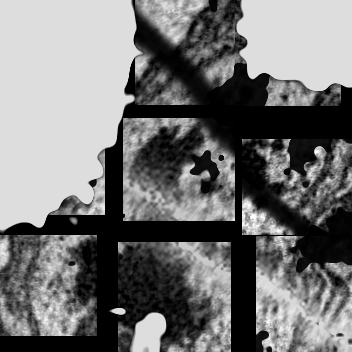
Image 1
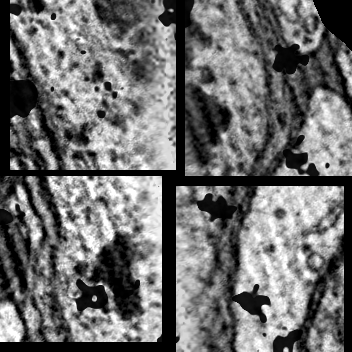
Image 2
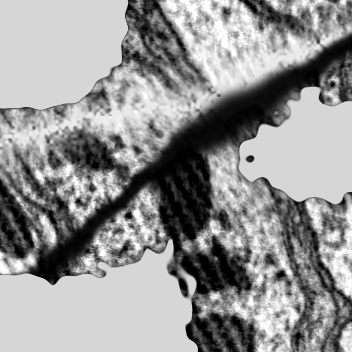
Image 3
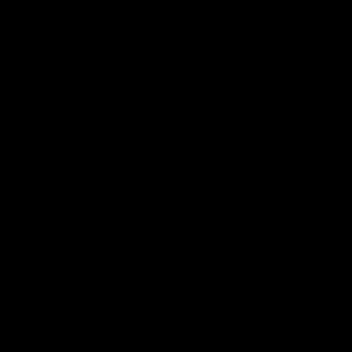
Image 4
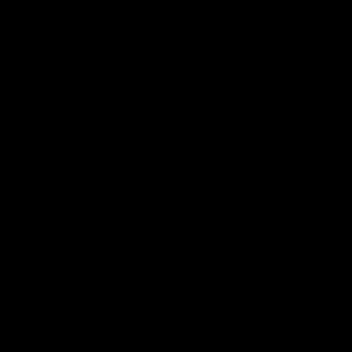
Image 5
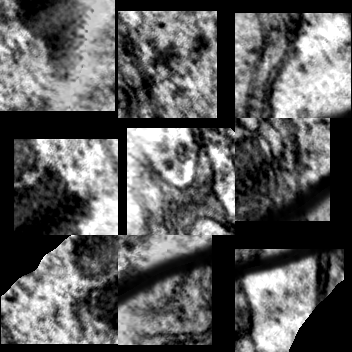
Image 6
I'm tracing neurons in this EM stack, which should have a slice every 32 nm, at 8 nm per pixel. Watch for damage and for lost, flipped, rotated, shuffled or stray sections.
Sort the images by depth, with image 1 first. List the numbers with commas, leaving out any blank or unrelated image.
1, 6, 2, 3

